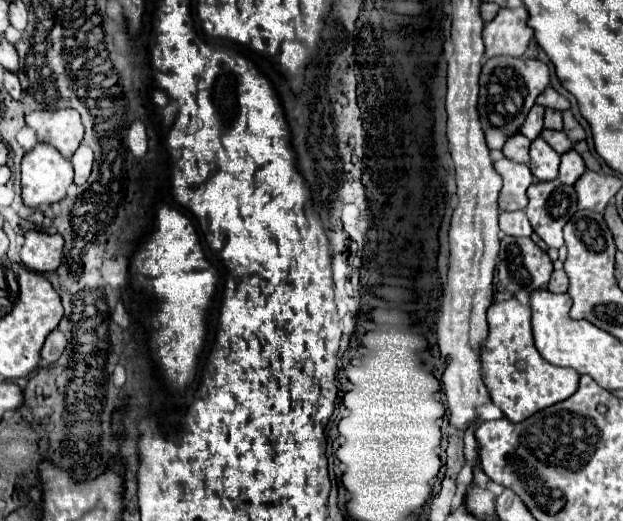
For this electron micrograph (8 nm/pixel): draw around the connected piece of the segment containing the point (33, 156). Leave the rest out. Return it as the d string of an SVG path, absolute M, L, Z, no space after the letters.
M38 142L22 158L22 200L30 208L60 202L72 184L72 164L54 146Z

